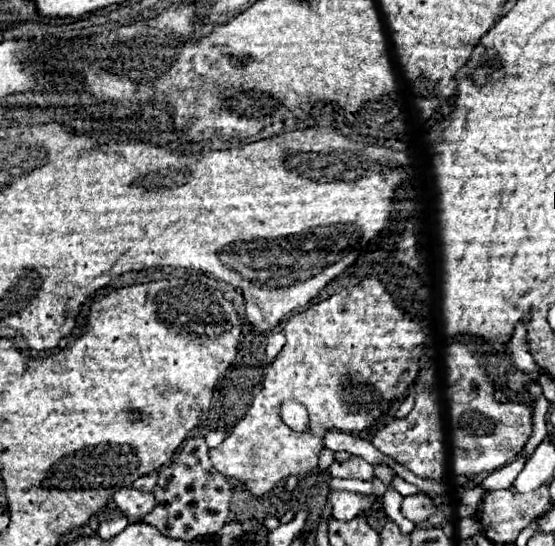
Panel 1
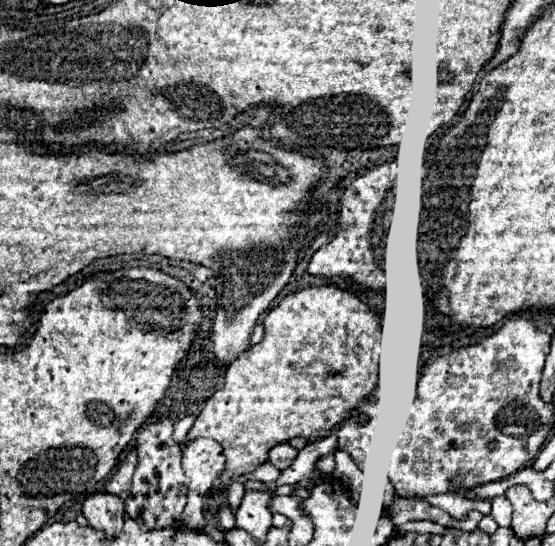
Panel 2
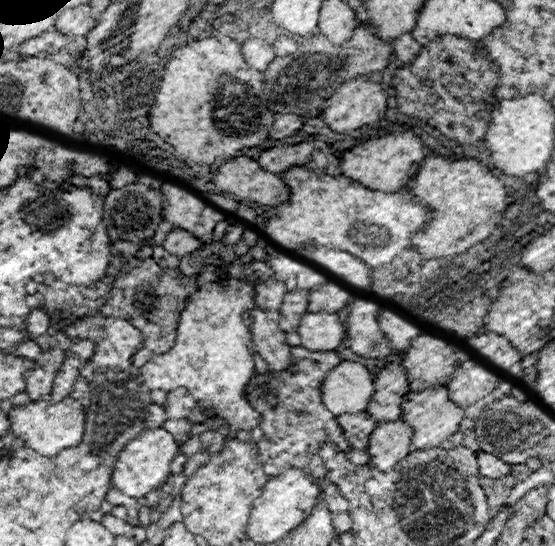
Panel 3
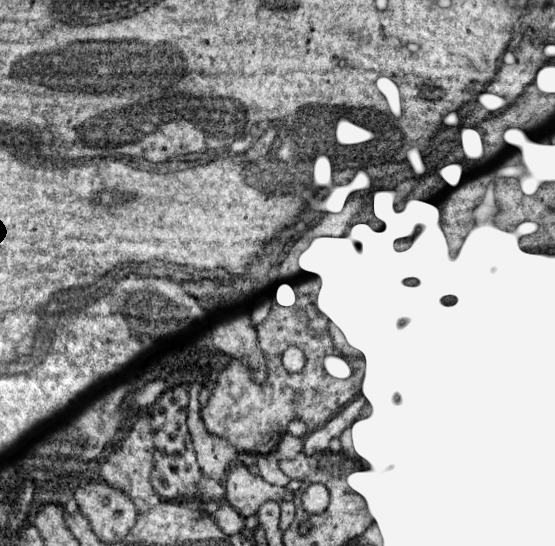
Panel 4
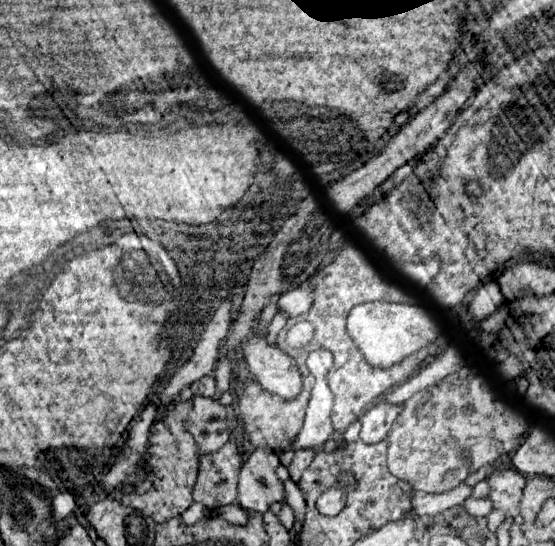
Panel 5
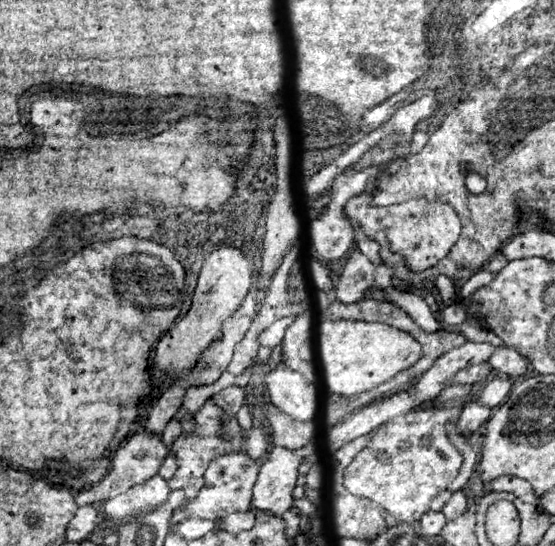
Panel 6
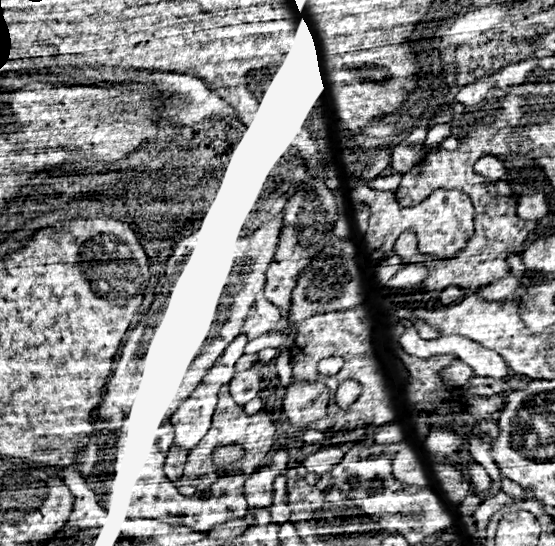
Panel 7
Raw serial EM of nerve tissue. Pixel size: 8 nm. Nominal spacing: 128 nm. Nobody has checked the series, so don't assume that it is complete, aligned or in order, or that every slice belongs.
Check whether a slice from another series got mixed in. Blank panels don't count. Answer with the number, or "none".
3

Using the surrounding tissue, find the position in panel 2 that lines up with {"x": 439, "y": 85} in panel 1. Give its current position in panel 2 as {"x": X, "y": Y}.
{"x": 475, "y": 81}

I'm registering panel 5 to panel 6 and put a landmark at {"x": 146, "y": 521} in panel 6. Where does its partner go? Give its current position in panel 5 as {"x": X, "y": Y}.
{"x": 137, "y": 515}

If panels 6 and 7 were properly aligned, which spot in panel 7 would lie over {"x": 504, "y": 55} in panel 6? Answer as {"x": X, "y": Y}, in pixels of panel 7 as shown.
{"x": 510, "y": 61}

